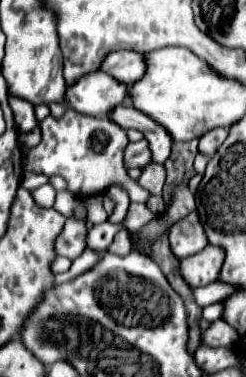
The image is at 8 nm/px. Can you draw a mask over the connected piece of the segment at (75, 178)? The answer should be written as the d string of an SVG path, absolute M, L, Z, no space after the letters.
M66 110L62 118L46 116L38 122L42 140L38 146L24 150L24 170L32 170L44 176L62 176L66 190L78 200L106 192L110 186L120 184L132 202L146 202L150 194L132 180L124 168L124 150L128 144L126 132L110 122L110 118L92 118L74 110Z

